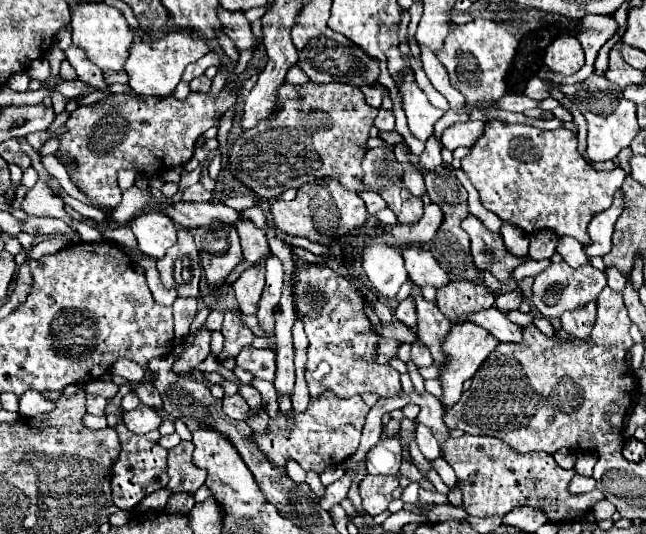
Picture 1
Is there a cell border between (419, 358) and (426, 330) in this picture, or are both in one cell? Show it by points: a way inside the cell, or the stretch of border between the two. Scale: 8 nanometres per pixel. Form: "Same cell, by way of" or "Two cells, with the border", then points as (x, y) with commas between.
Two cells, with the border (418, 339), (431, 351), (434, 364)

